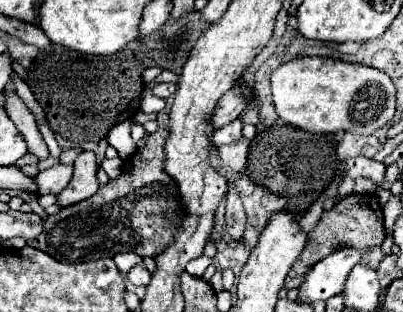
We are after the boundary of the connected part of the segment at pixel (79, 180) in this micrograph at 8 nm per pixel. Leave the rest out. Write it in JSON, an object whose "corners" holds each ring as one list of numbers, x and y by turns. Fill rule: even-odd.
{"corners":[[85,150,77,156,75,160,75,176,71,178,71,184,57,194,57,204,59,206,71,206,77,204,81,200,91,198,97,190,99,190,99,182,97,182,97,162,95,162,95,154]]}

